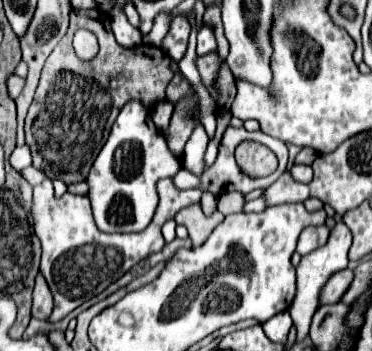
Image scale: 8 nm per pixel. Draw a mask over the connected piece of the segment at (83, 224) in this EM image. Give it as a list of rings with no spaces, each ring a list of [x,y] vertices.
[[[173,178],[161,180],[157,184],[157,192],[159,206],[155,210],[153,222],[145,230],[137,234],[105,234],[93,222],[87,196],[75,196],[65,192],[61,198],[55,198],[51,180],[43,180],[39,186],[33,188],[33,230],[37,232],[43,248],[41,274],[47,280],[55,300],[55,308],[47,322],[63,320],[77,306],[101,294],[109,284],[119,280],[137,262],[141,262],[149,254],[159,252],[165,244],[161,236],[161,226],[167,222],[167,218],[173,218],[181,208],[201,200],[199,190],[177,190]]]

